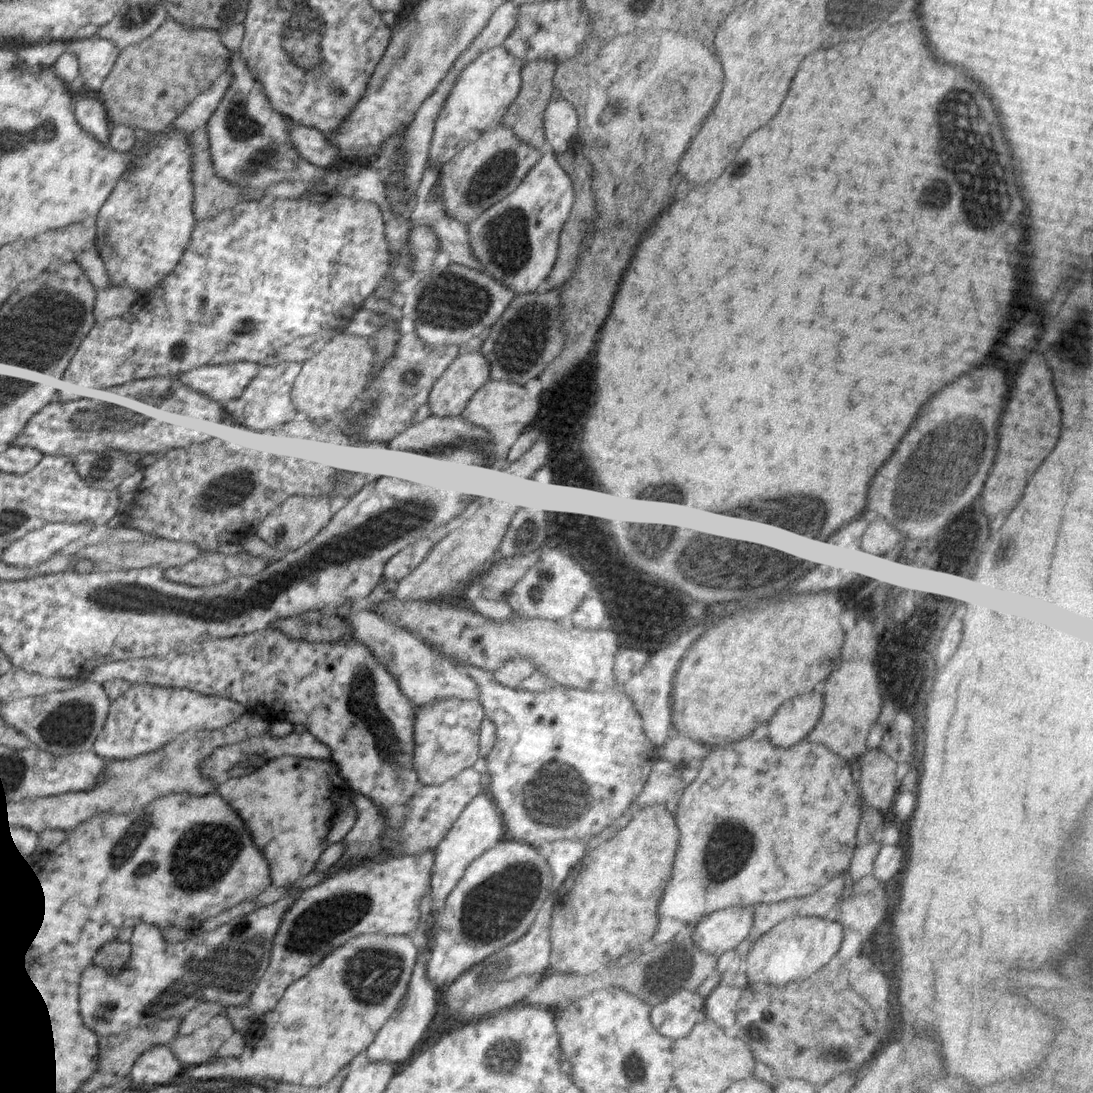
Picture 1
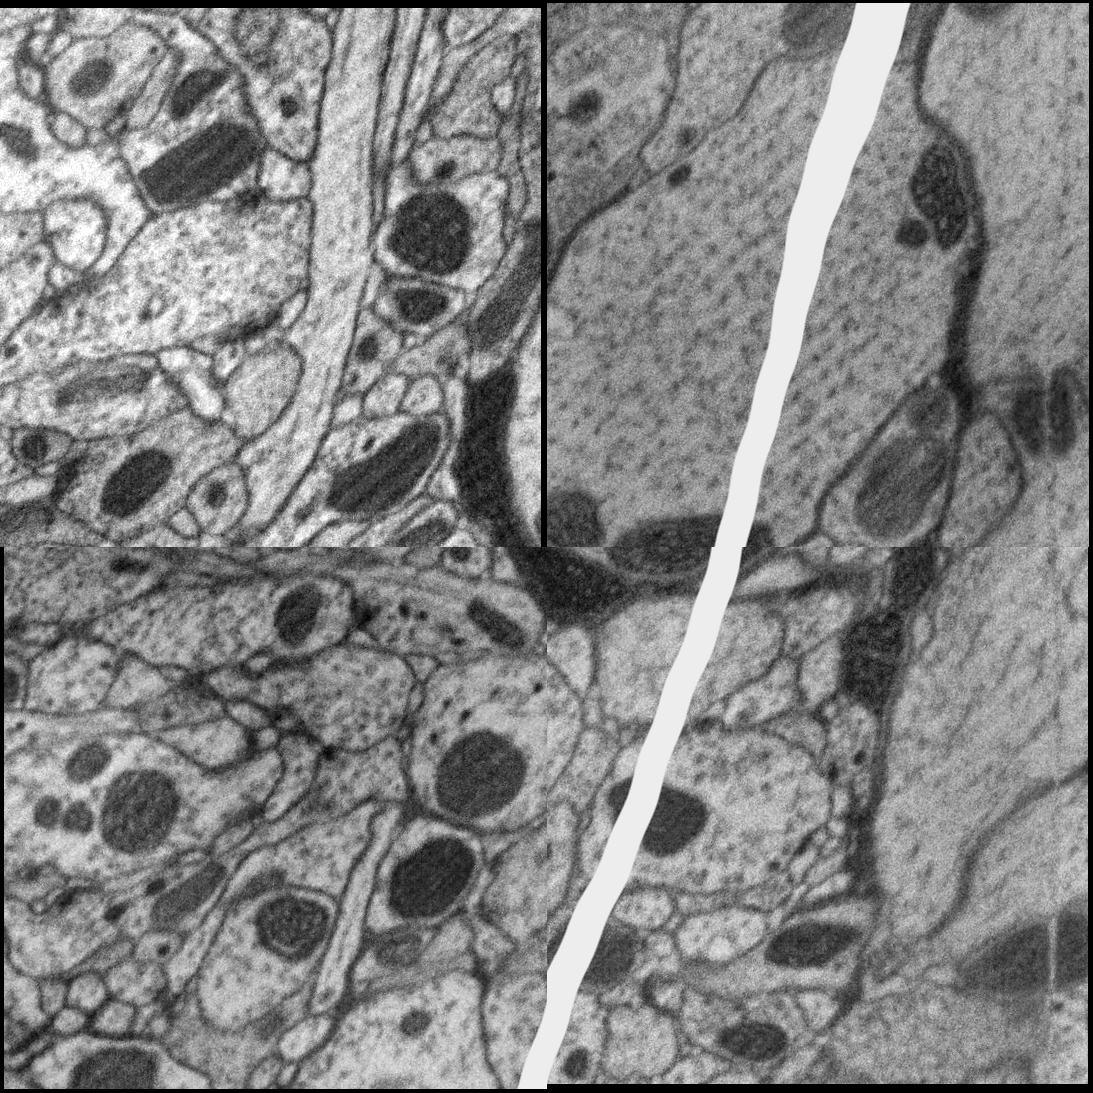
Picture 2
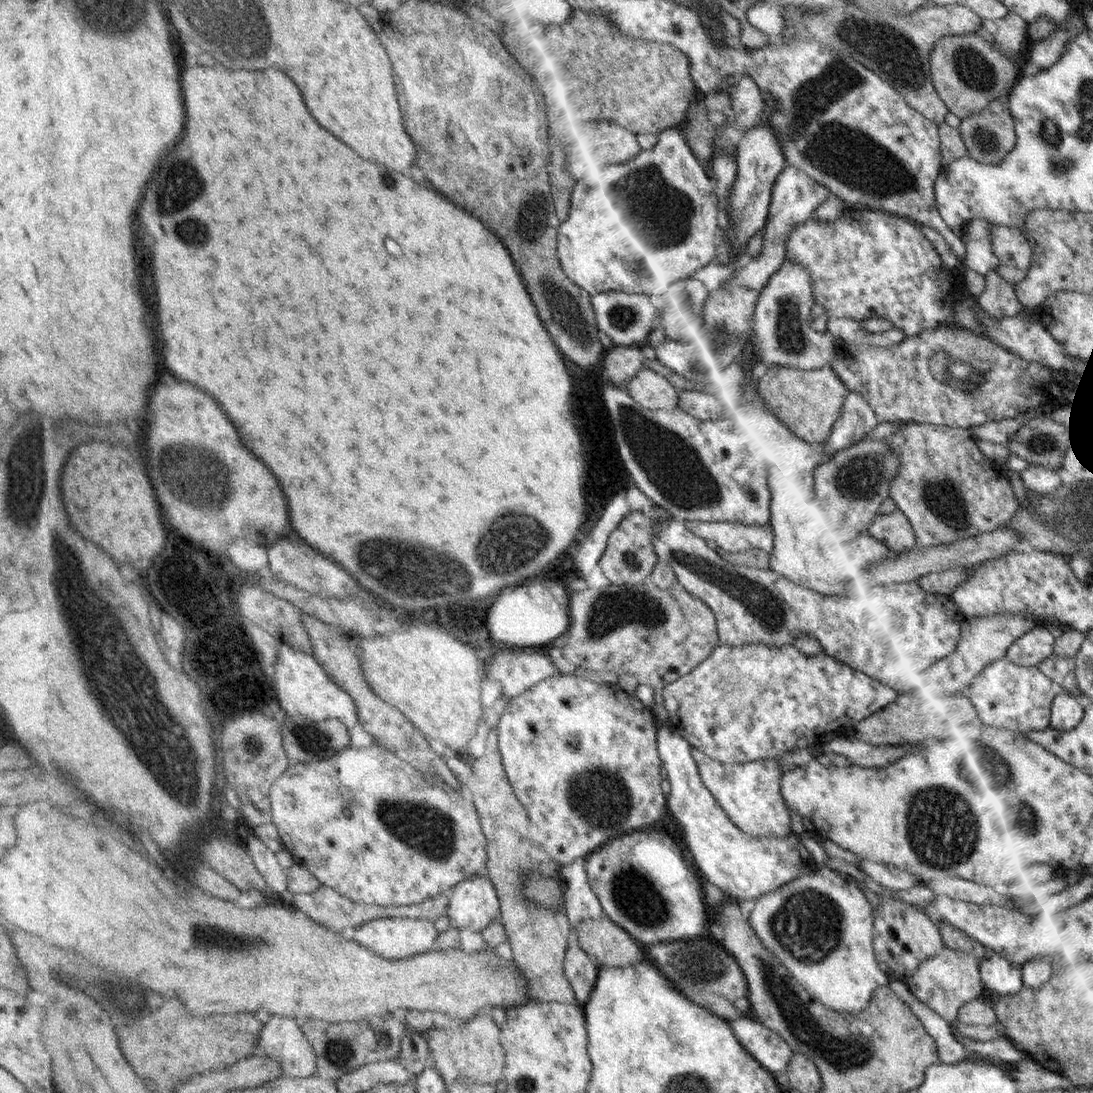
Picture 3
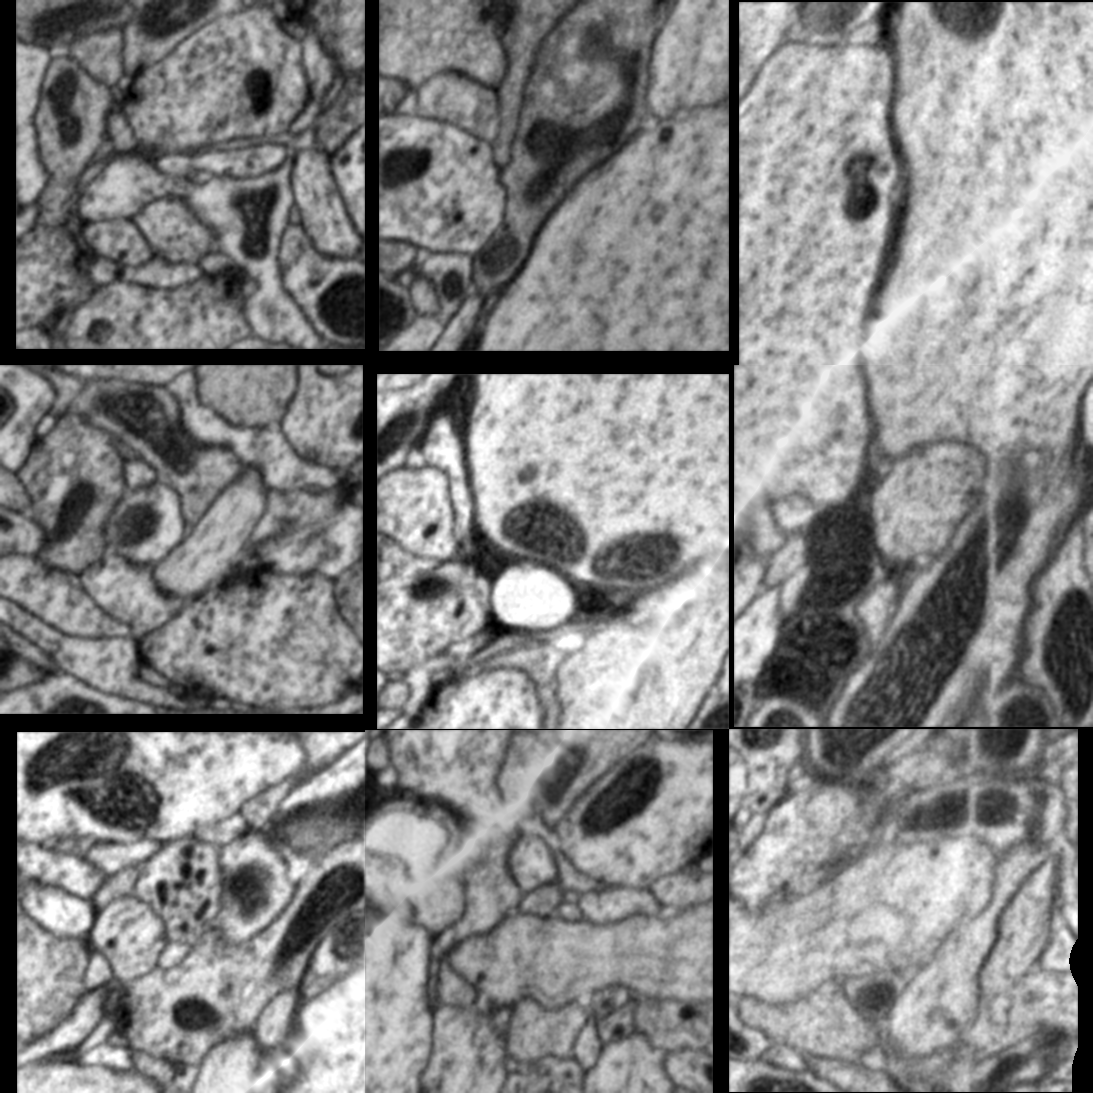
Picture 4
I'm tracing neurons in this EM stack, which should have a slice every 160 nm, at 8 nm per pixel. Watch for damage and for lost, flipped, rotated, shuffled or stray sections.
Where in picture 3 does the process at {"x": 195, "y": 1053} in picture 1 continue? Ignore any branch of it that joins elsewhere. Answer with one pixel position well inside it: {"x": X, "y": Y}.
{"x": 943, "y": 982}

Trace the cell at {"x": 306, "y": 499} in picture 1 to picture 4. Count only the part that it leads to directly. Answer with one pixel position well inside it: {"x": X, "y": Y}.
{"x": 143, "y": 416}

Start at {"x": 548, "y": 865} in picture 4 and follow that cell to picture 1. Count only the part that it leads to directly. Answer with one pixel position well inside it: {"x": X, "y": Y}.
{"x": 723, "y": 932}

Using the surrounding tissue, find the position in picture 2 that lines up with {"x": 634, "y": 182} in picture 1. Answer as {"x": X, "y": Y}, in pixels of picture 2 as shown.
{"x": 575, "y": 181}

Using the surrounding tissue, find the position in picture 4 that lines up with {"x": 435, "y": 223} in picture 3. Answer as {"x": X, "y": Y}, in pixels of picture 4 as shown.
{"x": 622, "y": 178}

